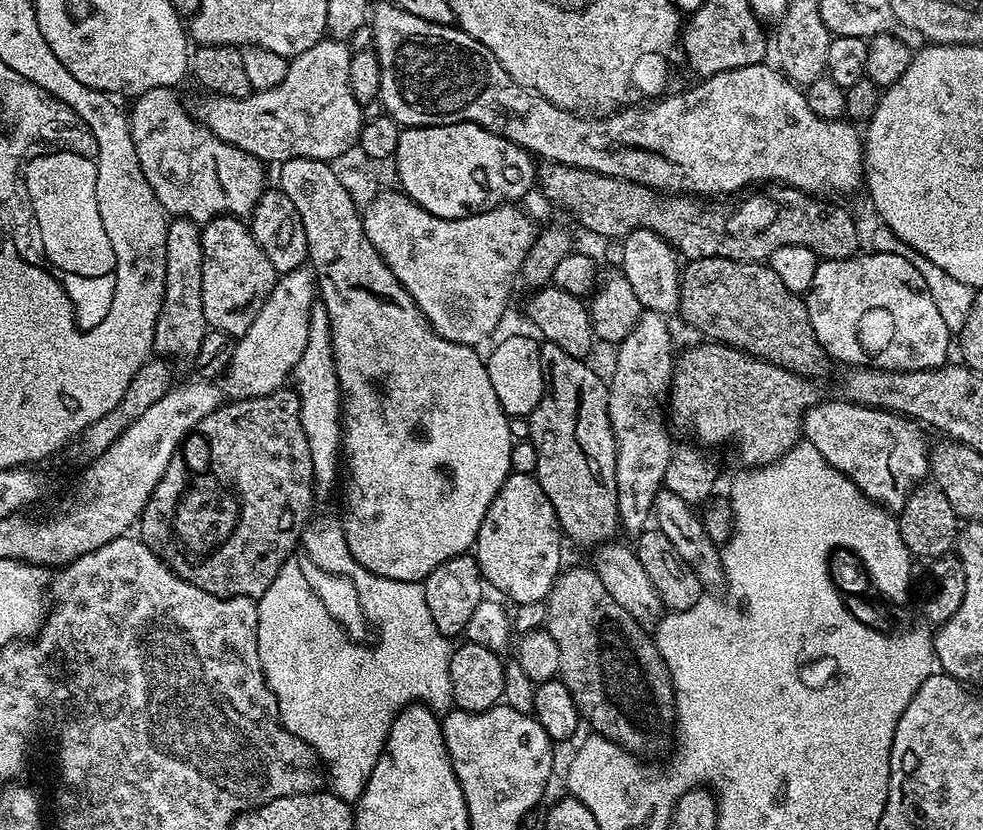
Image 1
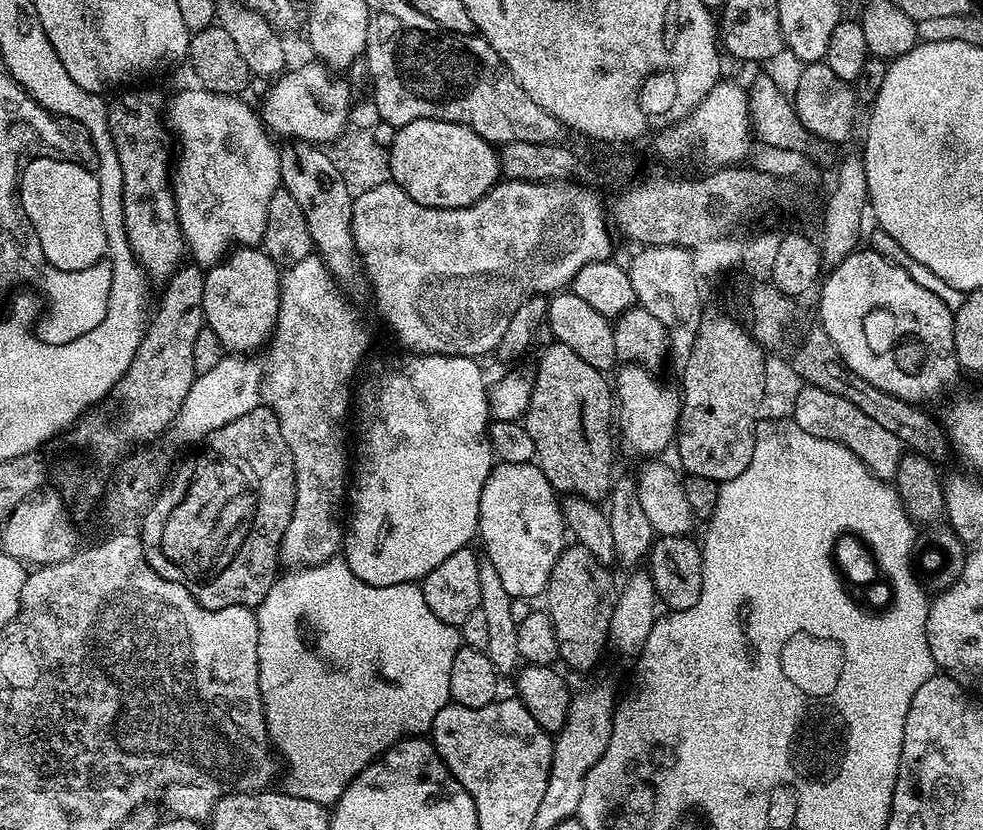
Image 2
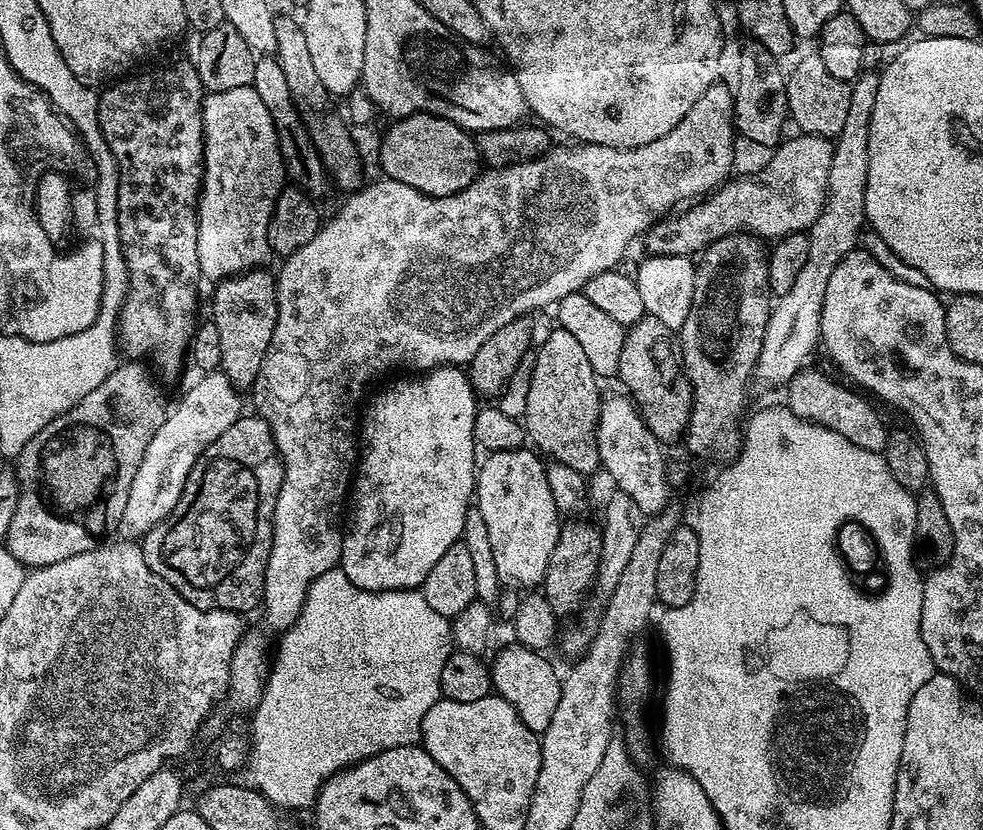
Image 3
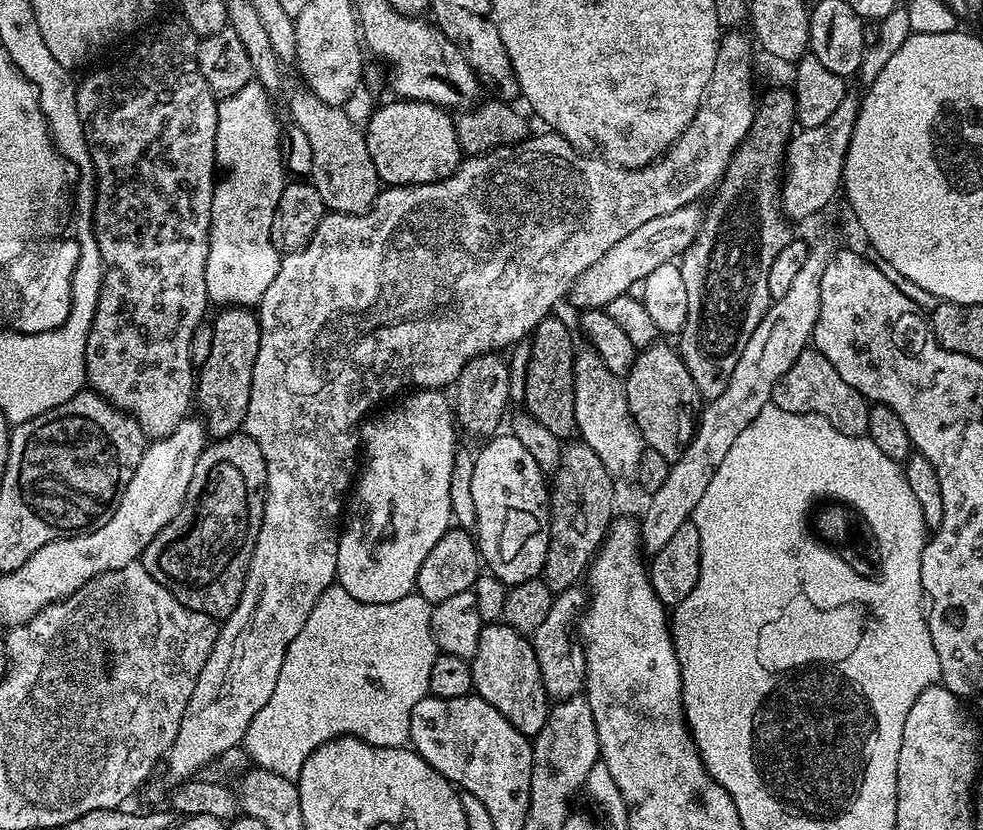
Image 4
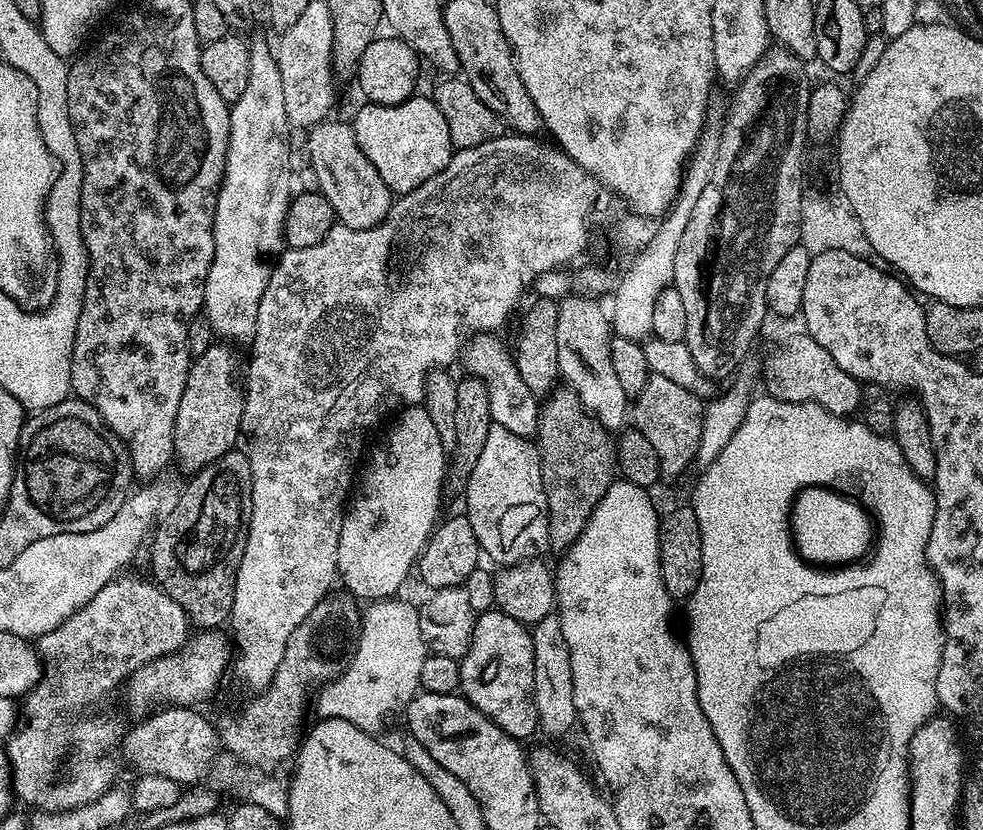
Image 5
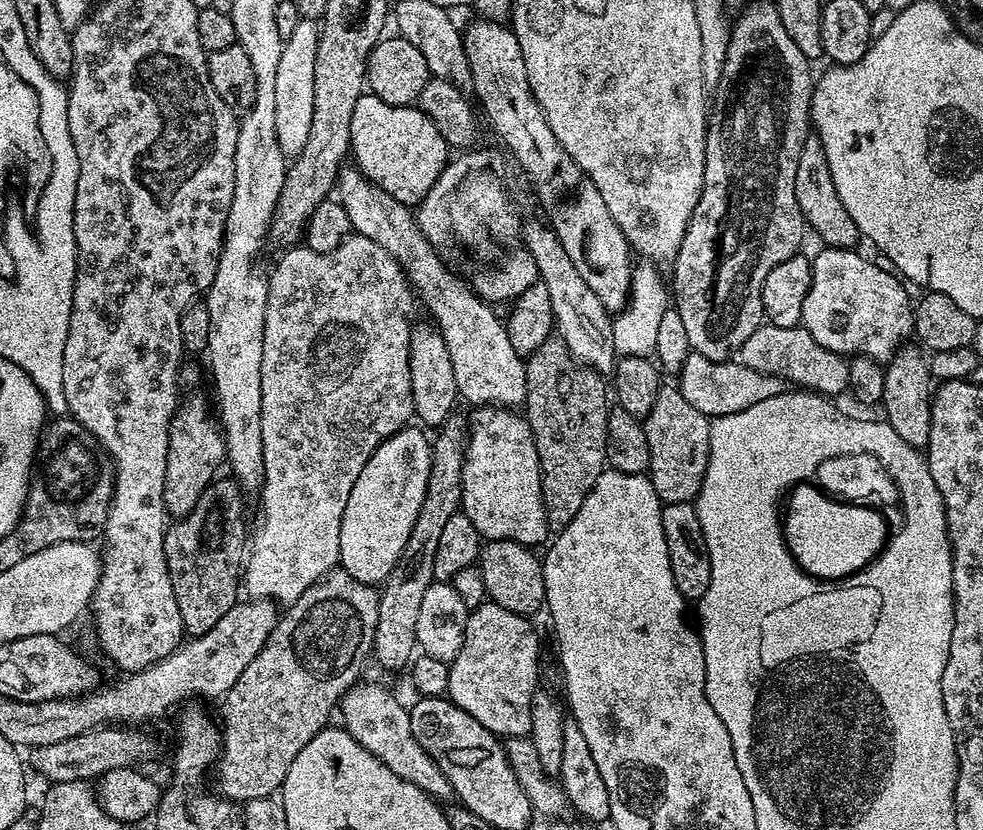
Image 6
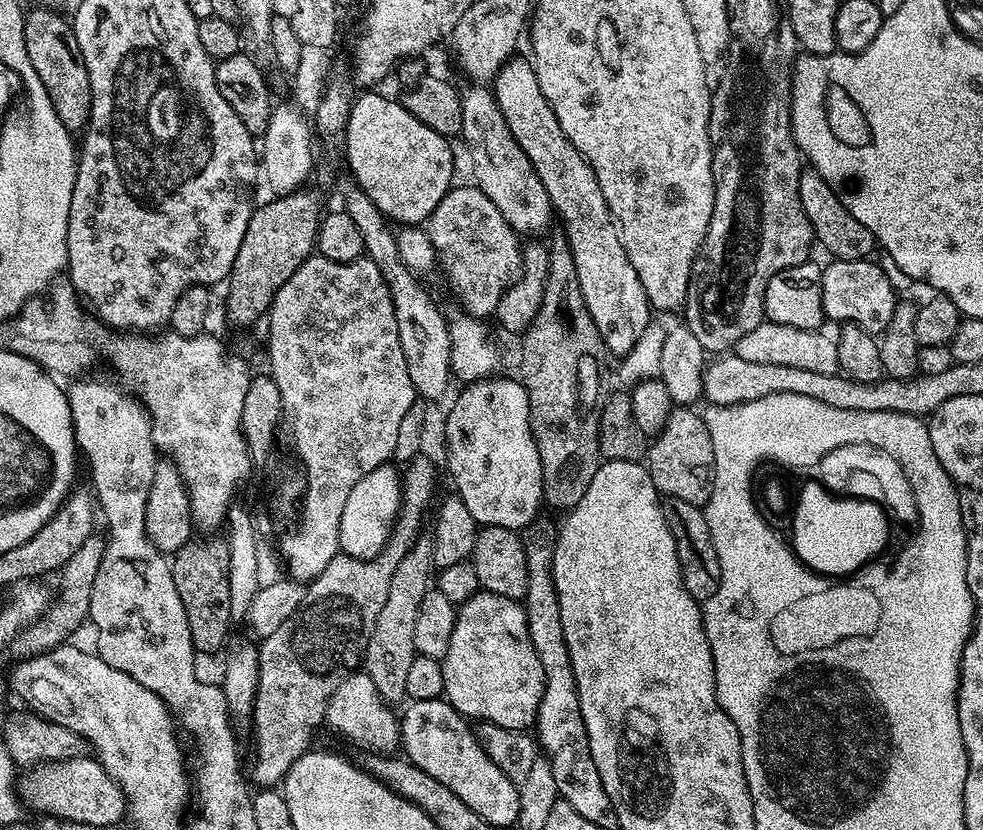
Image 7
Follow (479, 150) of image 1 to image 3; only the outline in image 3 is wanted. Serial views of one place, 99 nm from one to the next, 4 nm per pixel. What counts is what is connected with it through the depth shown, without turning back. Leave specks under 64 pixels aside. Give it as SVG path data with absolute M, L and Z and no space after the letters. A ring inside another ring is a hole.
M417 112L415 116L406 116L397 119L395 123L383 133L383 140L381 142L380 150L380 163L378 165L379 171L389 180L397 180L402 182L406 186L410 186L414 190L418 190L422 194L427 196L450 196L452 194L458 194L462 190L466 190L466 186L473 184L477 178L478 173L482 168L482 161L480 159L480 151L476 148L476 141L469 133L465 132L463 128L459 128L454 122L449 120L443 120L440 116L429 116L426 112Z

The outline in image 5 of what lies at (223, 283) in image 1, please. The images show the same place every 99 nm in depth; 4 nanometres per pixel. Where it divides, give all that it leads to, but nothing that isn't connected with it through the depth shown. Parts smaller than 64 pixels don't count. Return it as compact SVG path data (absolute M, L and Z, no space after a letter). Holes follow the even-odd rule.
M214 342L206 354L195 357L189 363L186 386L182 390L182 402L178 402L178 418L174 422L172 435L172 451L174 460L185 468L188 474L199 472L208 464L213 464L222 454L233 451L237 447L236 439L241 439L244 423L244 393L242 384L236 381L236 352L231 343Z

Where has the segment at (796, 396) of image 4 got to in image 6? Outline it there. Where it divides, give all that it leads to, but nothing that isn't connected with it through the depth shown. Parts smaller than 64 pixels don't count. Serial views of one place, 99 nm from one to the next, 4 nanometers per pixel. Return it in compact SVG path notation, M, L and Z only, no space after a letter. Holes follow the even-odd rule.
M761 323L754 334L750 334L746 342L742 342L738 360L739 363L750 366L750 370L758 370L767 376L777 376L789 385L799 386L825 398L836 398L839 392L849 391L848 360L834 350L826 350L826 346L818 346L818 342L814 342L814 338L802 326L787 328Z

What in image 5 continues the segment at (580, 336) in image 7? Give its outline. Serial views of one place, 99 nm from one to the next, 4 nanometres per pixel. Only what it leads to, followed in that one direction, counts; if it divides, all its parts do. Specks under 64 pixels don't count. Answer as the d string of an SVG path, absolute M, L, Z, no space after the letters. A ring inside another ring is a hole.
M560 386L543 401L540 410L540 424L536 428L535 437L540 449L540 469L548 507L548 542L556 554L563 554L582 534L594 506L606 494L606 490L614 482L614 448L608 445L609 433L596 423L596 419L580 404L571 388Z

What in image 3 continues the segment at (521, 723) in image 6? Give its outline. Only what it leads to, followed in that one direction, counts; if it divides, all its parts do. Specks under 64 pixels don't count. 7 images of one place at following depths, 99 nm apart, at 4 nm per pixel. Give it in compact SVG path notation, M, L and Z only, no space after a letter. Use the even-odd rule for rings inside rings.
M515 642L509 644L509 648L502 649L497 654L496 661L491 661L490 664L495 695L514 706L514 710L529 730L542 734L546 726L550 726L553 721L554 710L558 710L561 673L556 673L555 666L547 660L549 657L545 653L523 648Z

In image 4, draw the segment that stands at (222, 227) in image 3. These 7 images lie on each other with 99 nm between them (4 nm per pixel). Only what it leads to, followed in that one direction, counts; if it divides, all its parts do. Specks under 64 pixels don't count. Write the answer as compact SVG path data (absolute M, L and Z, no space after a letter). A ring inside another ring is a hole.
M253 82L216 105L218 179L206 254L206 294L213 305L251 309L259 305L278 274L282 252L272 241L272 223L286 183L286 169L280 153L282 127L272 113L272 100L263 86Z

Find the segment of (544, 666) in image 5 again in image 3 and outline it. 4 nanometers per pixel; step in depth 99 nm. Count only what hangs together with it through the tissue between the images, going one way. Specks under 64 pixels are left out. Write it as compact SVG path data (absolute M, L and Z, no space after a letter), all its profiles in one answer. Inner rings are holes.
M619 490L613 491L613 493L613 496L608 500L608 505L604 508L604 524L602 523L600 528L602 554L596 571L596 582L586 600L586 608L589 608L593 613L585 611L579 617L581 620L573 628L568 628L565 632L563 629L558 636L558 648L561 648L566 655L572 656L571 658L583 657L586 649L592 645L592 639L596 636L598 627L597 614L604 611L608 597L614 594L614 586L618 586L618 578L622 578L625 566L630 563L630 554L633 553L634 546L638 543L638 534L642 534L646 523L644 512L638 510L638 502L634 502L634 498L630 498L630 494Z

